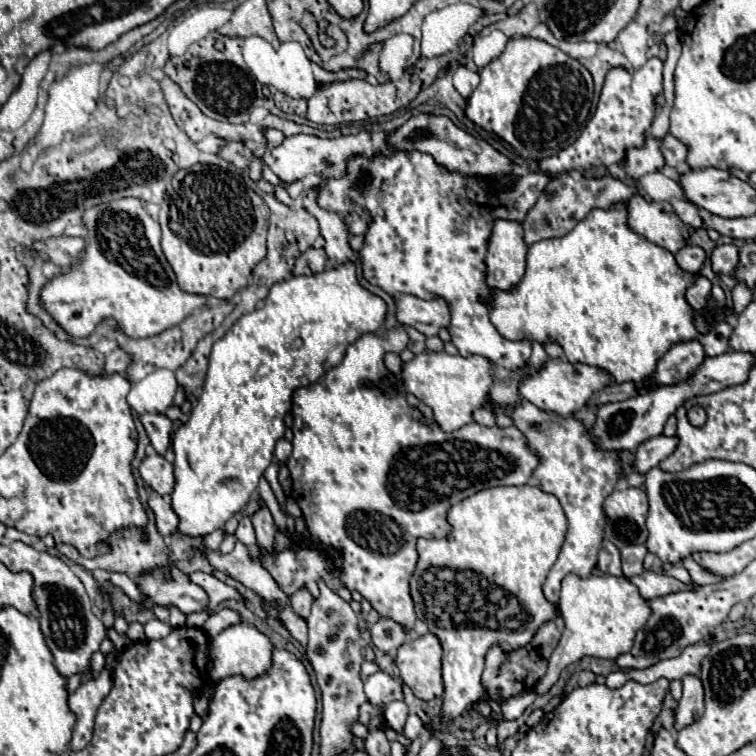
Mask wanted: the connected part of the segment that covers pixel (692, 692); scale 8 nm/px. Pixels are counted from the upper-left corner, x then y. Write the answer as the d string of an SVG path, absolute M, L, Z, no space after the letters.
M684 676L684 694L678 702L676 714L674 714L674 728L686 728L688 724L696 722L704 714L704 690L702 682L696 676Z

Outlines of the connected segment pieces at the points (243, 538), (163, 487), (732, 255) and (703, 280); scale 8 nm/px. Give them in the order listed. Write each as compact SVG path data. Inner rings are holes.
M244 516L244 518L240 520L238 530L236 530L236 538L238 538L242 544L246 544L248 548L254 548L256 536L254 536L254 528L252 528L252 522L250 522L248 516Z
M152 454L142 460L140 476L152 490L156 490L162 496L170 494L174 488L174 482L176 482L174 466L160 454Z
M734 244L716 246L710 254L710 262L716 274L732 274L734 266L738 264L738 246Z
M696 274L694 282L686 288L686 300L688 300L688 304L692 308L696 308L696 310L702 310L704 304L706 304L706 298L710 296L710 288L712 288L710 280L706 276L702 276L702 274Z

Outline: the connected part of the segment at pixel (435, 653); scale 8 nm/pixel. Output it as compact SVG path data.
M432 632L408 640L398 648L398 672L420 700L432 700L444 692L440 658L442 644Z

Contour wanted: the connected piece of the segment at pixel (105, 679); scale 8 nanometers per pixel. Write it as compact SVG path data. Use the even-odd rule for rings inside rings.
M100 676L98 680L88 680L86 684L80 684L80 688L68 698L68 706L76 714L76 726L68 742L70 752L78 752L80 748L88 746L92 738L94 716L110 690L112 676Z

